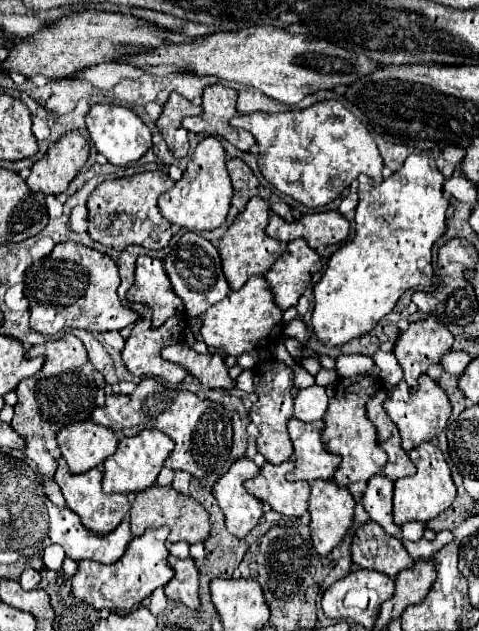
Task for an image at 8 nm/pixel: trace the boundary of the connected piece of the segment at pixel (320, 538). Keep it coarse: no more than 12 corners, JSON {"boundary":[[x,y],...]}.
{"boundary":[[314,481],[310,533],[318,555],[342,543],[356,501],[334,481]]}

